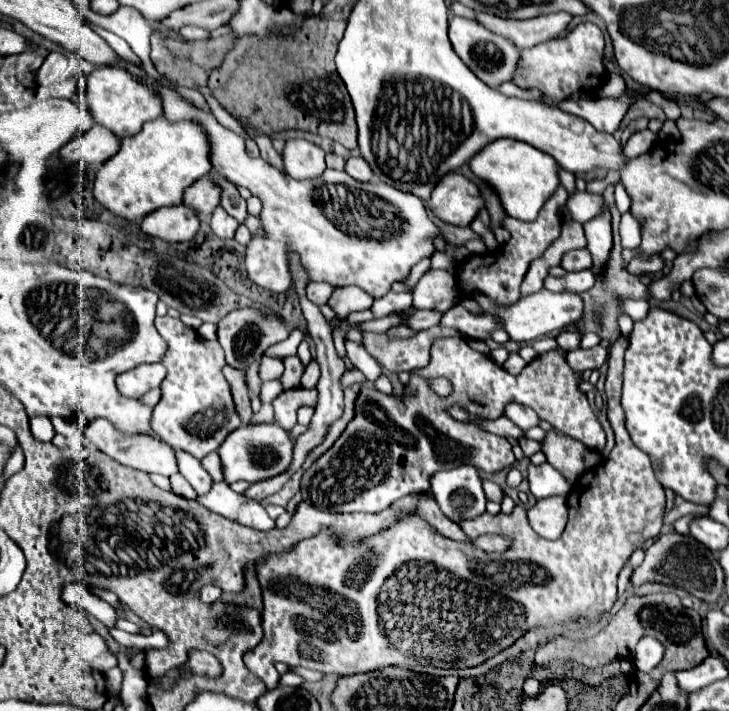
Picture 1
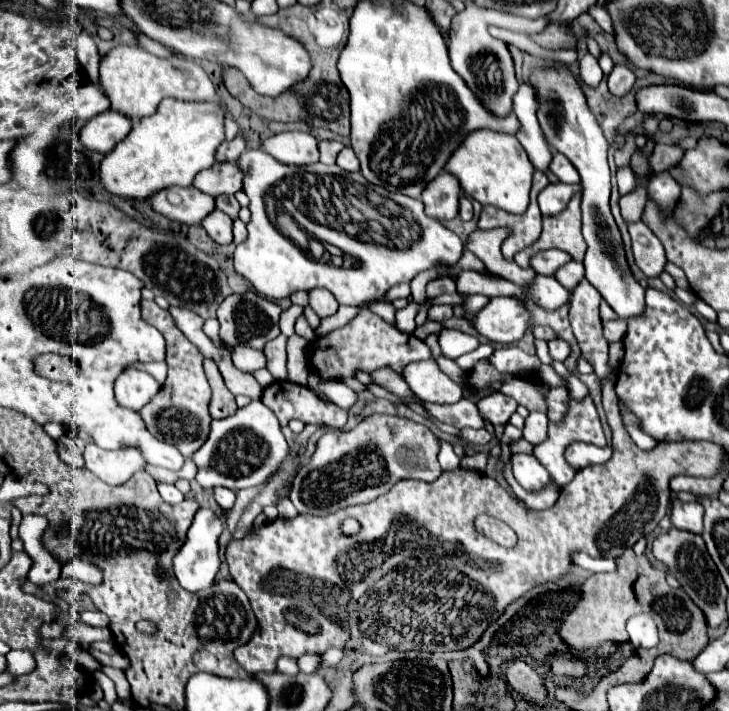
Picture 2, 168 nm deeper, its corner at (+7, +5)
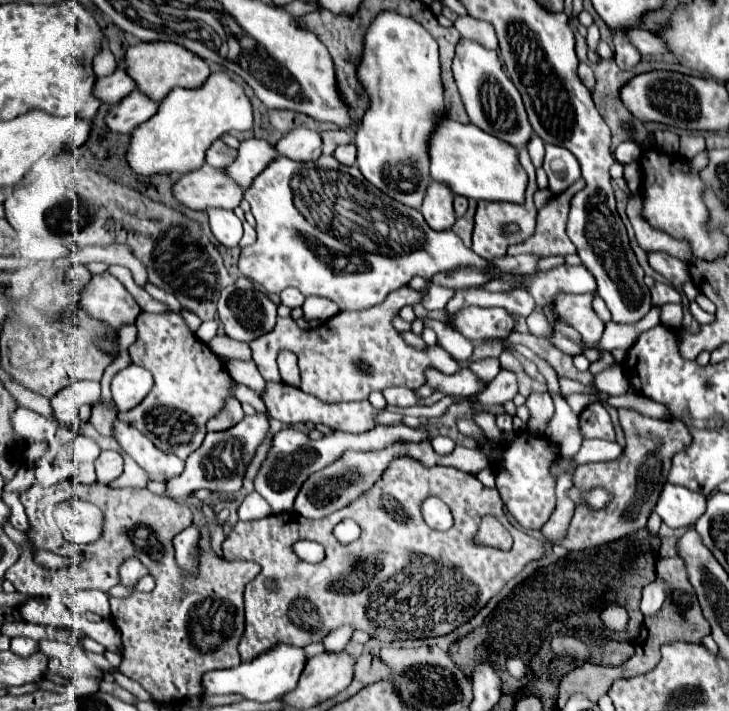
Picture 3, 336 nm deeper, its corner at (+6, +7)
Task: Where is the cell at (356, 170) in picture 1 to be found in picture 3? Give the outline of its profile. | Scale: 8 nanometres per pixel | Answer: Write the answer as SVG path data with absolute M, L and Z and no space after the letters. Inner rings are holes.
M349 143L349 145L341 145L335 149L335 159L341 161L343 165L353 165L355 159L357 159L357 149L355 149L355 143Z

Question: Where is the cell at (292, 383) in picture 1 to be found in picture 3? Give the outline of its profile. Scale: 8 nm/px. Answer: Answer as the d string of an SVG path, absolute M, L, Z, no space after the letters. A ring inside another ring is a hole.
M281 351L279 357L277 357L277 363L279 363L279 371L281 371L281 377L287 385L293 385L297 387L297 381L299 381L299 367L297 367L297 355L293 355L291 351Z

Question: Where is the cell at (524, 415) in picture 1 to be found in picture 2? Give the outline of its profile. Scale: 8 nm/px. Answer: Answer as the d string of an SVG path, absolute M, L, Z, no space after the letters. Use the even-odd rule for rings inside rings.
M494 393L478 401L480 415L488 419L492 425L506 425L510 415L516 413L516 407L518 403L512 397L502 395L502 393Z

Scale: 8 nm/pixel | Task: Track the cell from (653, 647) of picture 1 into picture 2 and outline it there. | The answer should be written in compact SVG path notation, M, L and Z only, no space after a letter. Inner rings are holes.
M636 615L634 619L628 619L626 629L634 649L652 649L658 645L656 623L648 615Z

